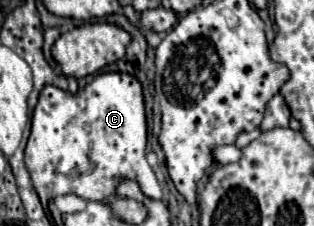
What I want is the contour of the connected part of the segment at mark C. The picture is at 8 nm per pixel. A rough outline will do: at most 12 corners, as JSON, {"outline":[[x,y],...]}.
{"outline":[[102,72],[38,94],[24,162],[44,206],[64,182],[136,180],[142,84]]}

